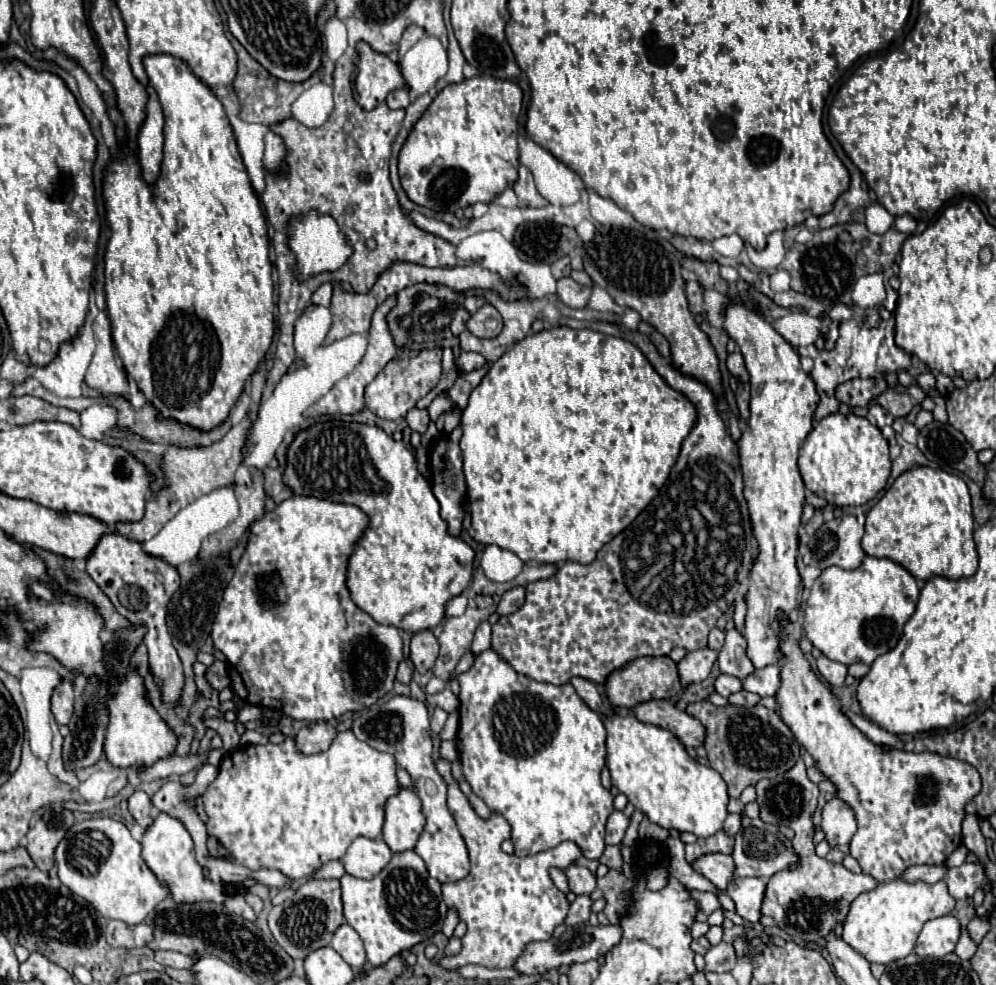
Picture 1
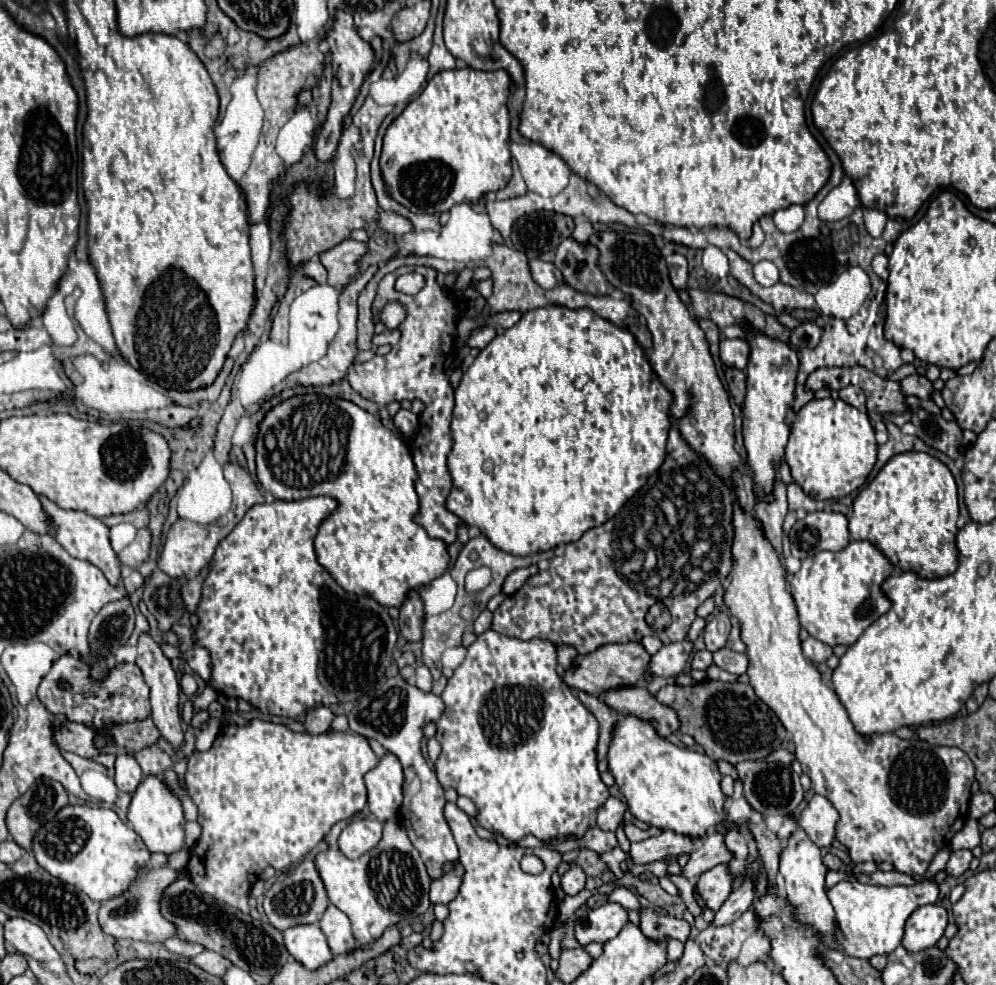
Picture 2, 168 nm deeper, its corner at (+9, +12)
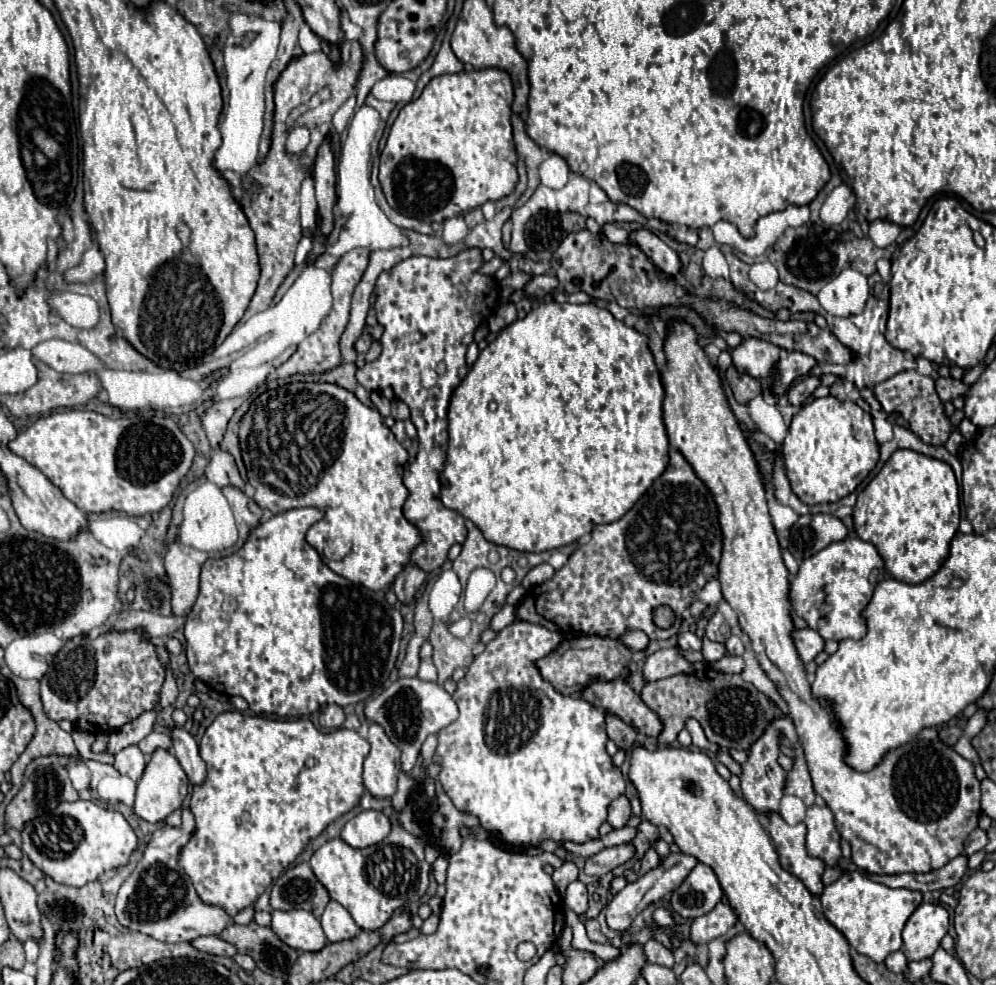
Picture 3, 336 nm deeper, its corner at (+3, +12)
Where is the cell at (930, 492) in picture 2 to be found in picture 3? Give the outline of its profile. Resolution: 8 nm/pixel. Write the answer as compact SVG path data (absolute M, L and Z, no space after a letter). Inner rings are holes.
M898 450L872 478L872 482L858 494L854 506L854 528L858 538L870 542L880 552L886 570L900 582L922 584L932 578L950 556L950 542L960 524L960 490L952 468L932 456L914 450Z

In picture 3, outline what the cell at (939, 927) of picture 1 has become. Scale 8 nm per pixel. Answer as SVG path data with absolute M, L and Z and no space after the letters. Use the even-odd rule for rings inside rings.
M920 904L902 932L902 952L910 960L930 958L950 926L948 912L938 904Z

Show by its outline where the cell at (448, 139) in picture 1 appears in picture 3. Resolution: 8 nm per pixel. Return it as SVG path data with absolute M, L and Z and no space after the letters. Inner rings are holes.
M500 68L470 70L458 74L442 74L430 80L420 98L408 102L394 120L386 146L380 154L380 184L388 204L406 216L424 222L438 222L468 212L488 200L508 196L516 182L516 148L512 140L512 100L514 88L508 72Z

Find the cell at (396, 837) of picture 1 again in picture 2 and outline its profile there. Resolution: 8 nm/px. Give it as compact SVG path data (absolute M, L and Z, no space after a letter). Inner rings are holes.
M386 752L378 764L364 774L364 784L368 788L368 808L380 820L386 822L394 818L402 804L402 766L396 756Z

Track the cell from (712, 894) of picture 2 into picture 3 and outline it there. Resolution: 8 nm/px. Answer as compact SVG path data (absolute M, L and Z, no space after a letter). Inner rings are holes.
M698 864L682 886L672 892L670 904L682 918L698 918L710 912L722 900L722 896L724 892L714 870L706 864Z

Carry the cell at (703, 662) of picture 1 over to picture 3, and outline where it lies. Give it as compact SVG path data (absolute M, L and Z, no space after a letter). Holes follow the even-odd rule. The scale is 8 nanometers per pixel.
M678 646L672 648L664 648L658 650L654 654L650 654L644 662L644 678L646 680L662 680L662 678L670 678L676 674L692 674L694 668L690 664L690 660L686 660L680 652Z

